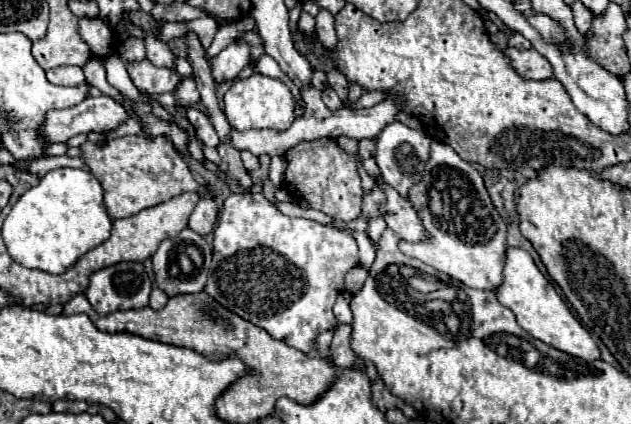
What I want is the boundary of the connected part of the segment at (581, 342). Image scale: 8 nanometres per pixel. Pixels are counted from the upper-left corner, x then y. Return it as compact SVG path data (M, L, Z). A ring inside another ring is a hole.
M507 247L507 257L505 257L505 269L503 269L503 285L497 289L497 299L501 305L509 307L517 323L531 333L535 339L585 361L595 361L601 359L601 351L593 337L587 333L587 329L579 323L579 319L571 313L571 309L565 305L561 295L557 295L555 287L543 277L543 273L537 269L535 261L531 255L523 249L511 249Z

